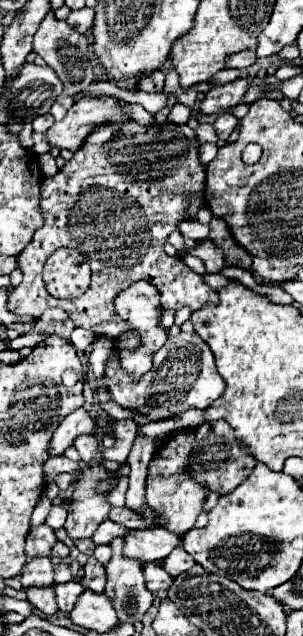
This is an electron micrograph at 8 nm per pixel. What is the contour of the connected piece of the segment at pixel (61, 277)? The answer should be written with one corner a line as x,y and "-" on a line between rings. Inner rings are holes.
59,249
45,263
45,287
57,299
79,297
91,283
87,259
75,249

